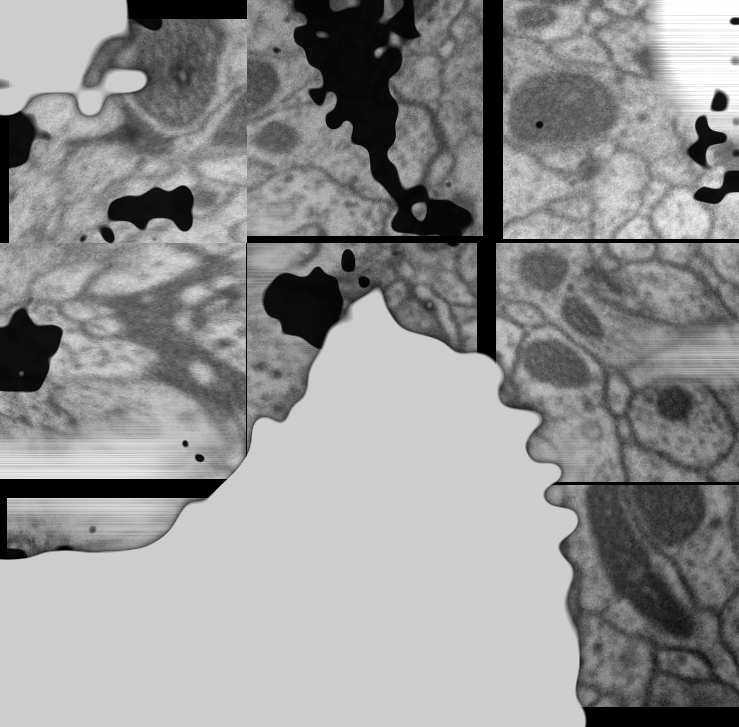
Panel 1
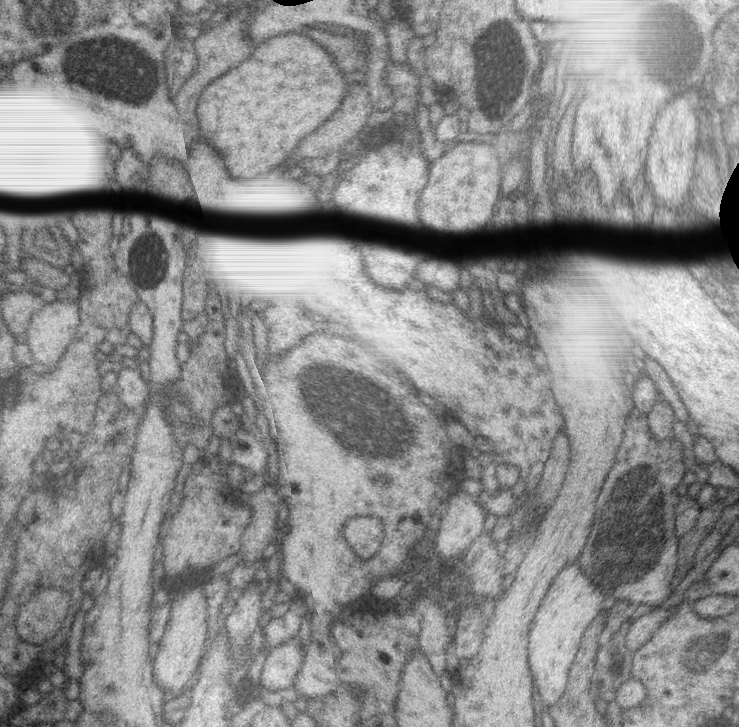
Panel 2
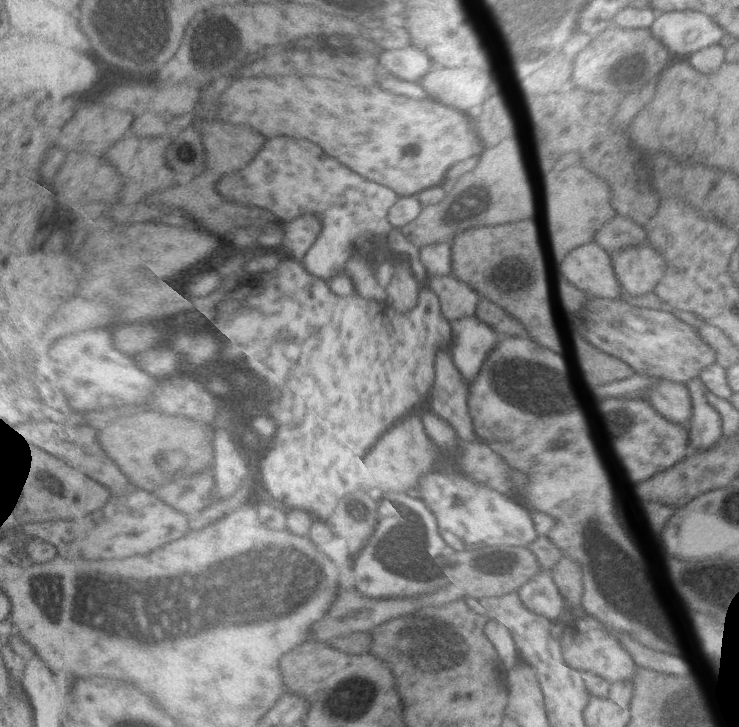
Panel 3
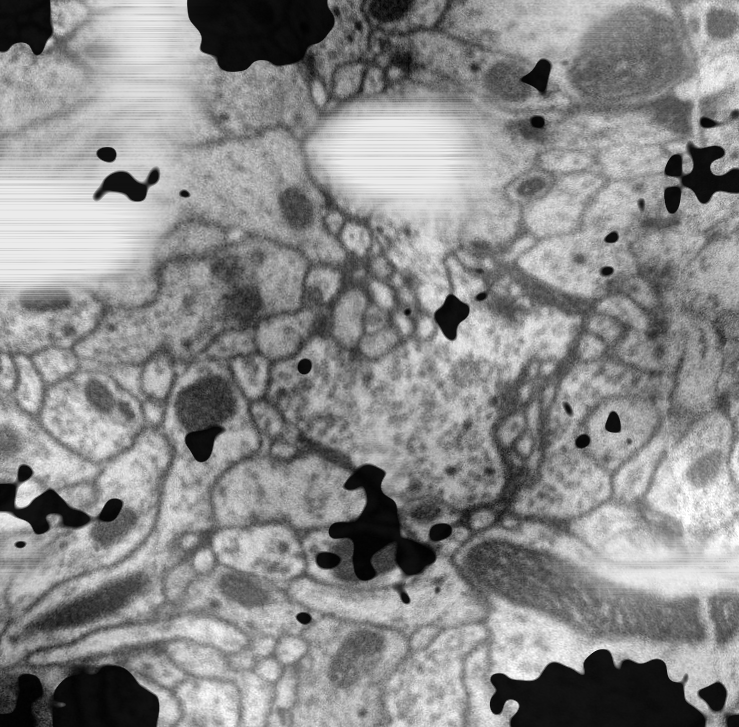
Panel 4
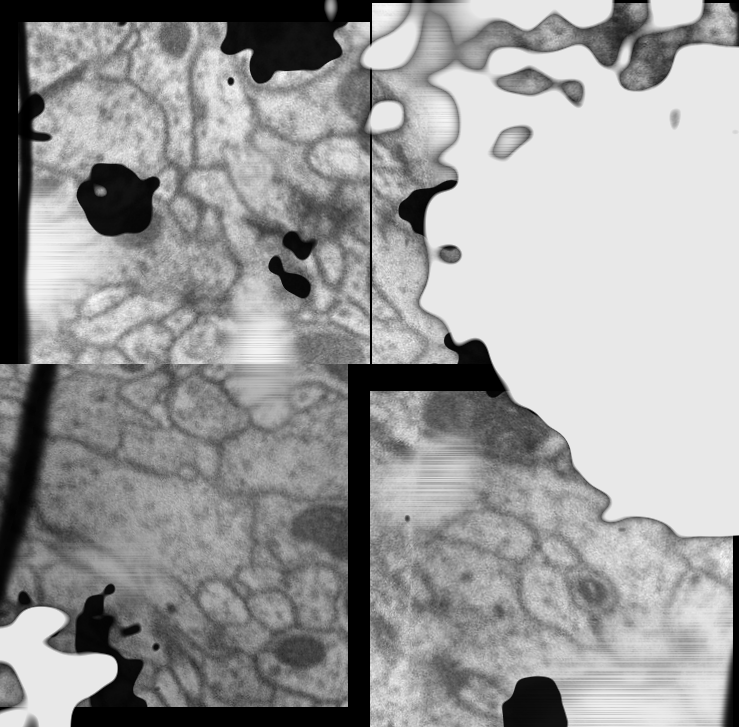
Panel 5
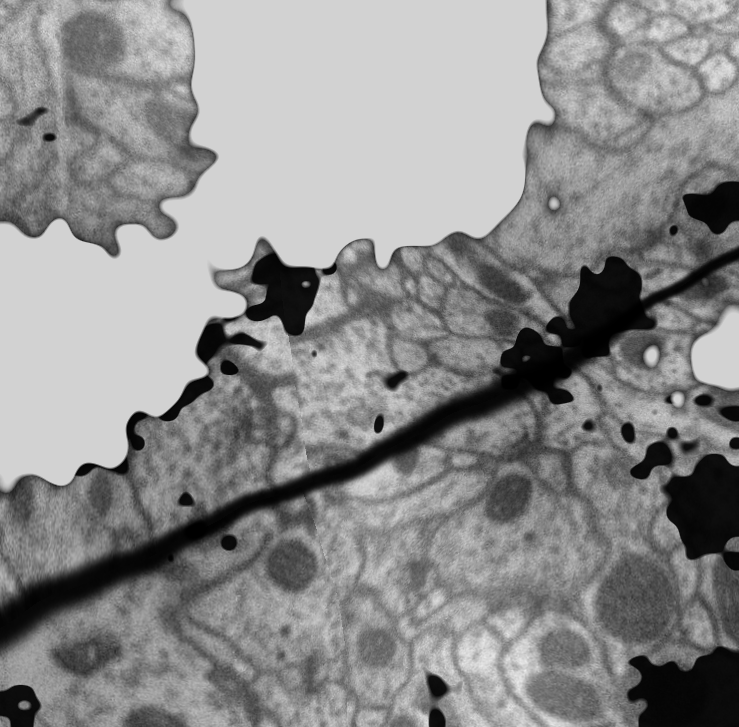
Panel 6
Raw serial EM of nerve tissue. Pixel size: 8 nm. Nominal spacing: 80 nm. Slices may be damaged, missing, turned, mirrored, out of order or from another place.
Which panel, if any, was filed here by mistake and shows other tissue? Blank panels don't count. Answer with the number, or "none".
2

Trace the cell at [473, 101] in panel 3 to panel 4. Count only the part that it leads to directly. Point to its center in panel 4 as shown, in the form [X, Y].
[345, 82]

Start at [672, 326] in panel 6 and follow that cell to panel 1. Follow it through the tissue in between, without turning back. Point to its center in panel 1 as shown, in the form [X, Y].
[723, 384]

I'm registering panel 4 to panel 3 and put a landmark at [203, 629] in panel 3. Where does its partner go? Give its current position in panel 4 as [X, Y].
[568, 626]

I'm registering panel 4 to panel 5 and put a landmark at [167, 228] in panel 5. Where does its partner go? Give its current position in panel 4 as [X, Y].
[197, 581]

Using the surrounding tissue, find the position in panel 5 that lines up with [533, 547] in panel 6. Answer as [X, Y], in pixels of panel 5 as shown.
[180, 263]

